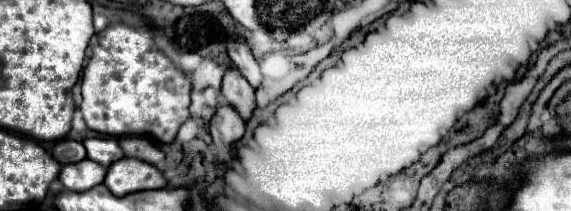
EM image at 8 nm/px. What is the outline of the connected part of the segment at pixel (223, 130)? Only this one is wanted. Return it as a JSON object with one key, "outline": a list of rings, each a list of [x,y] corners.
{"outline":[[[221,104],[217,106],[215,116],[209,122],[209,132],[213,138],[213,144],[217,146],[217,162],[227,162],[231,158],[229,150],[231,146],[241,140],[243,132],[245,132],[245,120],[241,118],[241,114],[231,108],[231,104]]]}

